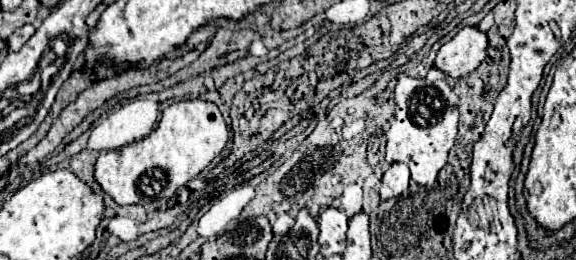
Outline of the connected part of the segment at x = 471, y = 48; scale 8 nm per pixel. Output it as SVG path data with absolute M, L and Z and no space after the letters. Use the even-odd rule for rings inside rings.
M465 26L449 42L445 42L439 48L437 58L435 58L435 68L443 70L445 74L453 78L459 78L459 76L471 74L485 58L487 58L487 32L481 32L477 26Z

